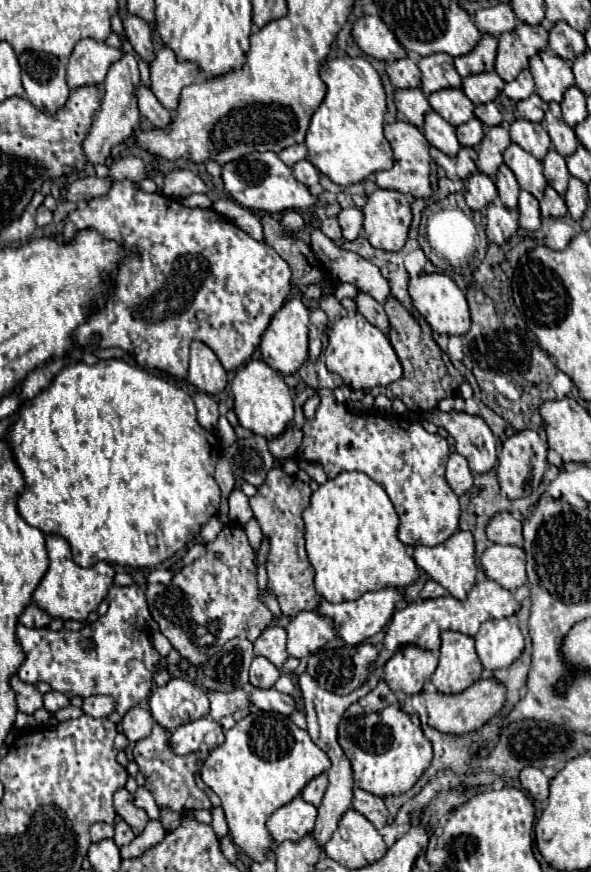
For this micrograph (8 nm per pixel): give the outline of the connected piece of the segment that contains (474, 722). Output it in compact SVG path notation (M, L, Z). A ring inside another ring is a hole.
M477 680L459 694L441 694L437 690L433 692L424 690L419 694L407 696L399 702L399 708L411 716L419 717L422 724L427 724L439 732L463 736L475 732L487 720L497 716L503 704L505 704L505 688L501 684L495 684L491 680Z

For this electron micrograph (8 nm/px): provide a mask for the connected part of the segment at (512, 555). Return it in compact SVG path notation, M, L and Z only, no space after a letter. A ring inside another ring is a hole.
M493 544L483 552L481 564L483 564L487 578L497 582L509 592L513 592L515 588L527 582L525 552L519 546Z

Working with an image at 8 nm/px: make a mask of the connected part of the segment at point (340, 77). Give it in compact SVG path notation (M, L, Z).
M333 58L323 62L321 80L327 86L327 94L307 130L309 162L339 186L357 184L373 172L389 170L393 166L393 150L383 136L387 102L377 70L365 58Z

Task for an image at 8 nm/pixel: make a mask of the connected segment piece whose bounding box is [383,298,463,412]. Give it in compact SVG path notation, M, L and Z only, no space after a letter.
M385 298L383 302L385 312L391 322L391 332L389 332L389 342L395 348L401 366L403 366L403 376L389 386L389 394L393 398L401 398L409 410L415 412L427 412L433 410L443 398L457 396L459 386L463 384L463 376L453 368L453 364L445 358L437 342L425 334L419 326L419 322L407 312L407 308L397 300L397 298Z

